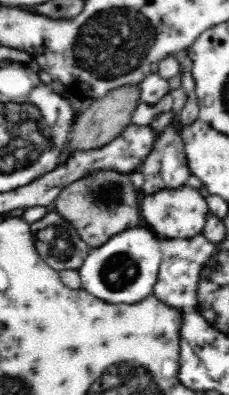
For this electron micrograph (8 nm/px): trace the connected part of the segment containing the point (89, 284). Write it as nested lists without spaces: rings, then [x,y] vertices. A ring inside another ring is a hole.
[[[128,229],[104,245],[91,248],[77,270],[85,292],[106,303],[134,305],[153,295],[161,263],[161,241],[146,229]]]

